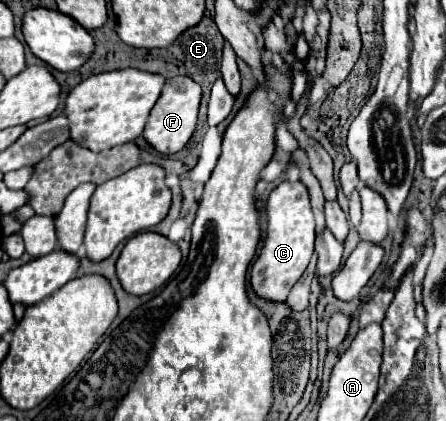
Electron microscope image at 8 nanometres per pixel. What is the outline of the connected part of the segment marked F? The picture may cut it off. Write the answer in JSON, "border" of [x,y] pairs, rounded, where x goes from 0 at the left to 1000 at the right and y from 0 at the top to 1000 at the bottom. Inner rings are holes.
{"border":[[[397,178],[397,183],[374,188],[357,240],[339,259],[339,273],[334,273],[334,287],[325,297],[321,325],[357,363],[379,368],[379,363],[406,359],[419,344],[419,335],[428,330],[433,311],[437,311],[442,273],[446,273],[446,245],[451,245],[451,202],[446,197],[437,197],[428,183],[415,183],[415,178]]]}

